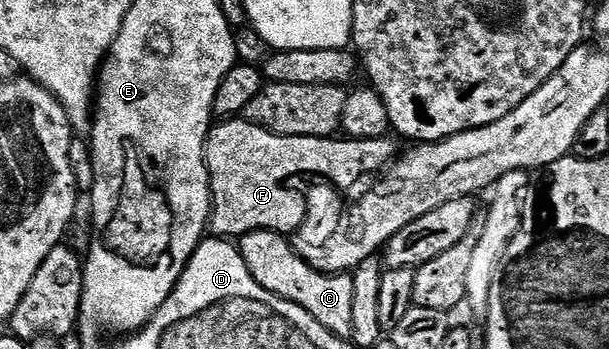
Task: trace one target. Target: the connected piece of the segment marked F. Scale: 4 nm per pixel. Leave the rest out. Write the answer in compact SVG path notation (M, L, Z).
M226 119L211 128L206 139L206 166L210 176L209 232L218 239L240 239L246 233L267 229L273 233L293 235L306 220L308 202L302 193L290 189L293 177L327 177L334 185L346 189L365 173L385 170L395 160L394 145L389 136L352 141L341 136L281 137L267 129L256 127L245 119Z

